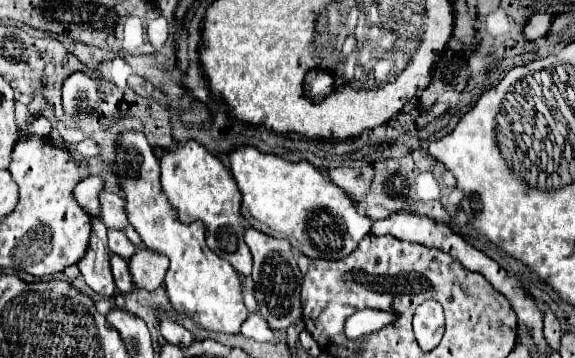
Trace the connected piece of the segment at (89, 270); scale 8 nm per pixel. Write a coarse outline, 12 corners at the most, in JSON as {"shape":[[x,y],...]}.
{"shape":[[90,216],[88,250],[78,262],[84,282],[114,296],[106,226]]}

